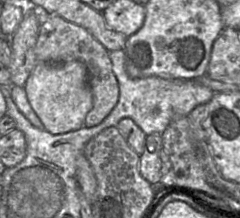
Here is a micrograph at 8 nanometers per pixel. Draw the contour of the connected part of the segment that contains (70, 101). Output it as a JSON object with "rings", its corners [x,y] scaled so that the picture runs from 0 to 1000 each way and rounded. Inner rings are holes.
{"rings":[[[325,275],[242,298],[154,284],[100,408],[183,587],[217,615],[263,615],[342,587],[354,537],[388,486],[363,307]]]}

